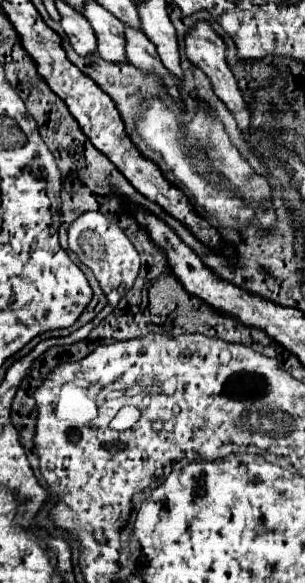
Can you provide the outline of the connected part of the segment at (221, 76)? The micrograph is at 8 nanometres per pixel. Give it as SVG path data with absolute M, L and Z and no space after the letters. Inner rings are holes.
M198 22L198 24L190 30L190 34L186 36L186 40L184 40L184 52L186 52L188 60L190 60L194 66L198 66L198 68L210 78L210 84L212 84L212 88L214 88L214 94L216 94L216 96L226 104L226 108L234 114L236 124L238 124L238 130L240 130L242 134L248 134L248 132L250 132L250 110L248 110L248 104L246 104L246 100L242 98L242 94L240 94L240 90L238 90L238 86L236 86L236 80L234 80L234 76L232 76L226 60L224 60L224 50L226 50L226 44L224 44L222 38L210 28L208 22Z

